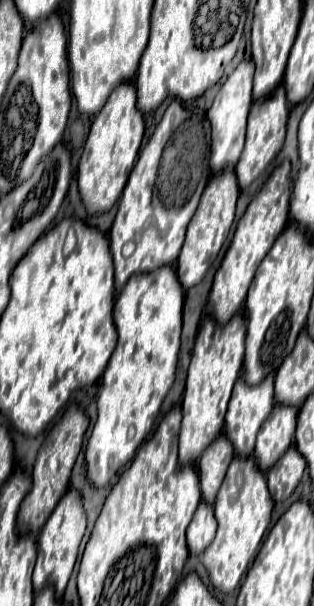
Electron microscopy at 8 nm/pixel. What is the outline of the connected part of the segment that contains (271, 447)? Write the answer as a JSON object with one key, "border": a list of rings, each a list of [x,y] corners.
{"border":[[[276,405],[266,419],[266,425],[262,425],[256,441],[254,457],[258,461],[258,469],[264,473],[274,467],[274,463],[286,453],[286,449],[292,445],[294,429],[296,429],[296,417],[298,409]]]}

